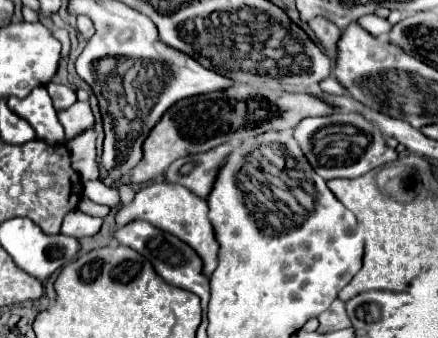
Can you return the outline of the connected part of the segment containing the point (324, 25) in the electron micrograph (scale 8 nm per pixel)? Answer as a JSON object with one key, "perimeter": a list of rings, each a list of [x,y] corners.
{"perimeter":[[[323,16],[311,18],[311,20],[309,20],[309,28],[313,30],[317,42],[325,48],[325,52],[327,52],[327,54],[331,56],[331,60],[333,60],[333,54],[337,52],[337,50],[333,50],[333,46],[337,46],[337,38],[341,38],[341,30],[339,30],[331,20],[327,20],[327,18],[323,18]]]}

